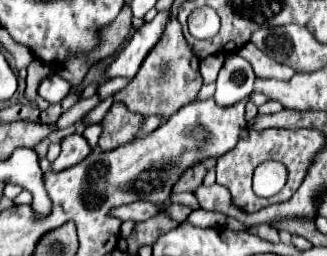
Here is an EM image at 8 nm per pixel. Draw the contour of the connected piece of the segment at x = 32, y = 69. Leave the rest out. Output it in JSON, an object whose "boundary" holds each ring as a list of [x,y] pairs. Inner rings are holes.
{"boundary":[[[34,59],[27,67],[25,96],[28,100],[36,102],[36,106],[41,110],[47,109],[49,103],[38,95],[37,87],[45,77],[50,75],[51,69],[54,72],[54,65],[51,68],[51,63],[45,63],[40,59]]]}

